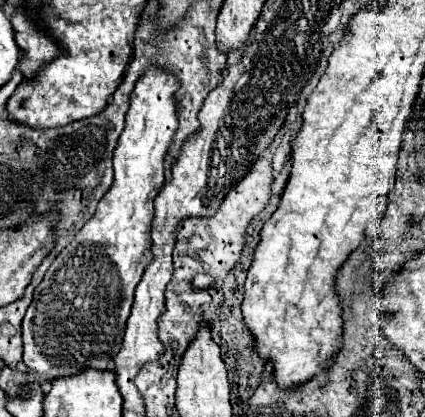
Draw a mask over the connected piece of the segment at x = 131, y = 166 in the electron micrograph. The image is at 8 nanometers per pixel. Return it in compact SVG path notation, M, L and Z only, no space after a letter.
M148 66L144 76L138 80L130 108L126 114L126 126L118 138L114 150L114 184L100 200L96 214L84 224L84 228L72 238L72 242L54 258L44 280L34 290L34 300L22 320L22 340L24 340L24 364L30 372L38 374L42 380L56 380L64 376L82 374L88 368L110 370L114 354L122 346L122 334L126 328L126 318L130 316L130 306L134 300L134 290L152 260L150 252L150 226L154 218L154 198L164 184L164 158L168 144L178 128L174 90L178 90L178 80L162 70L160 66Z

